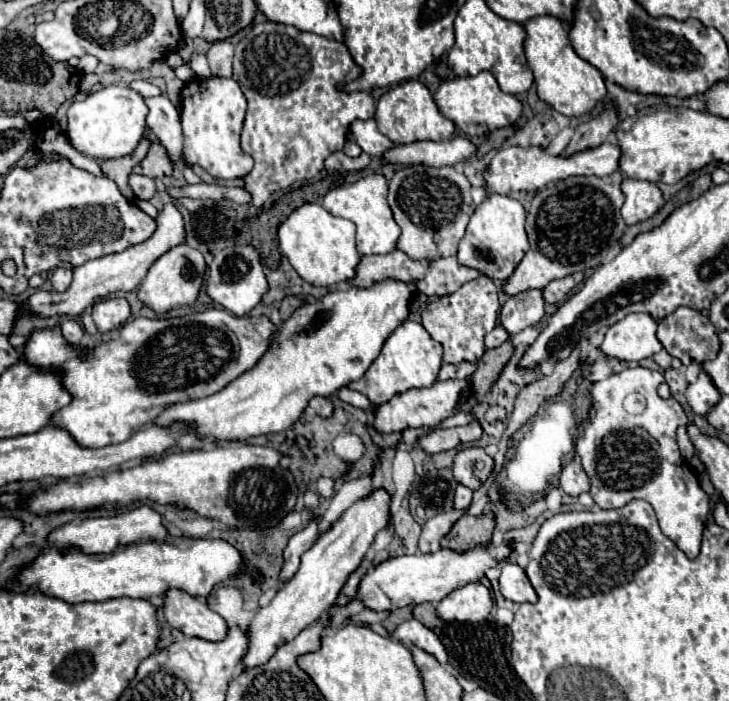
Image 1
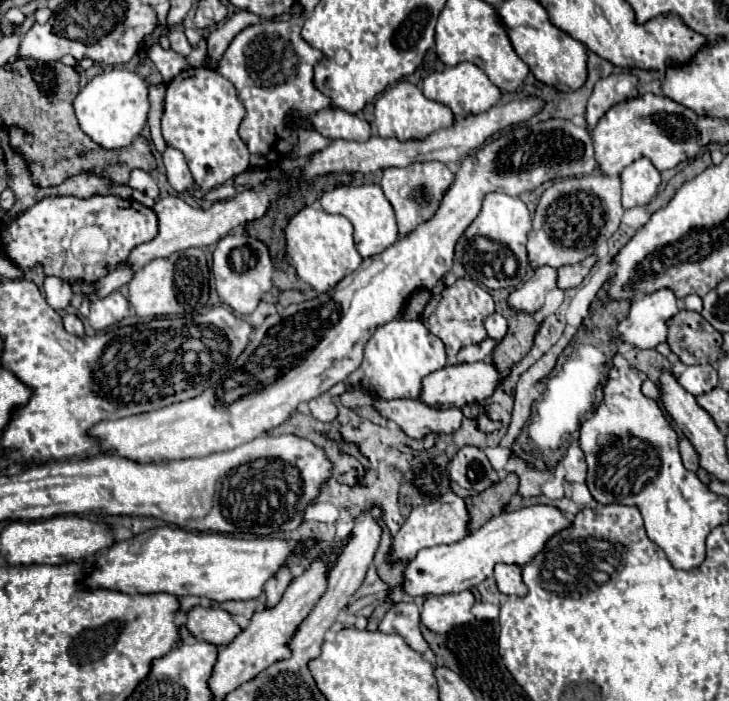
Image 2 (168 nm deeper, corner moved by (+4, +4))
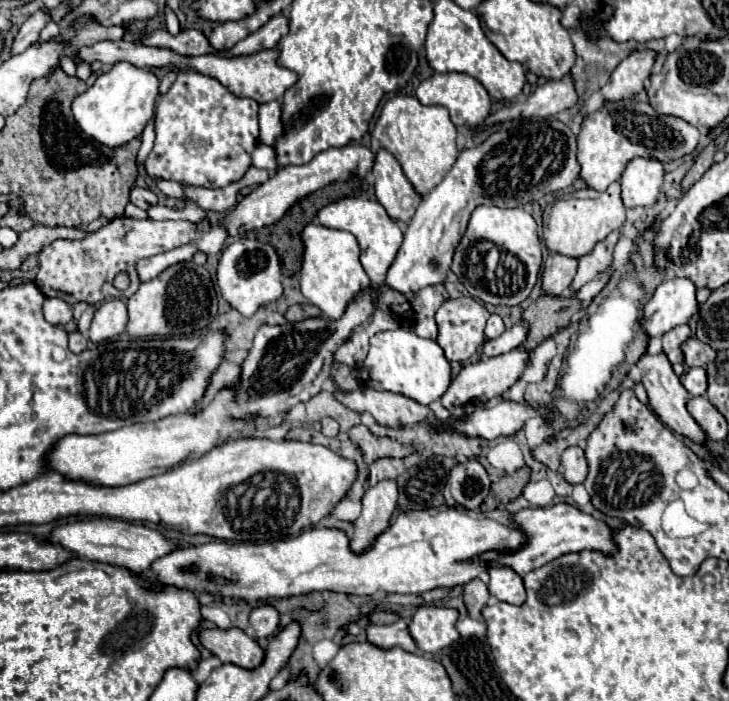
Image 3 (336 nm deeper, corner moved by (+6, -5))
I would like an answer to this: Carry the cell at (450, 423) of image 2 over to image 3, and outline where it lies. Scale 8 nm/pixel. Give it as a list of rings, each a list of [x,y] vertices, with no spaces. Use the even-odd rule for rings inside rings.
[[[334,386],[332,396],[348,406],[350,410],[368,412],[372,414],[378,424],[382,426],[404,426],[404,424],[416,424],[424,412],[432,412],[428,406],[422,406],[414,402],[408,396],[394,394],[388,390],[372,390],[372,388],[356,388],[350,392],[342,392]]]

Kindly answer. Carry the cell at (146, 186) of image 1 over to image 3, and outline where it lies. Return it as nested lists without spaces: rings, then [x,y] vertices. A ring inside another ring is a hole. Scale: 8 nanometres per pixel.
[[[132,188],[132,192],[130,192],[130,202],[136,204],[138,208],[142,208],[142,210],[148,210],[150,206],[154,206],[154,204],[158,202],[158,198],[156,198],[156,194],[154,194],[152,190],[148,190],[148,188]]]

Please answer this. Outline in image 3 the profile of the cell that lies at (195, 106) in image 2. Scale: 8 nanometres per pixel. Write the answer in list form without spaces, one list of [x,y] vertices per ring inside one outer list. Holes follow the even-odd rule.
[[[180,70],[172,88],[160,96],[154,116],[154,148],[146,160],[146,172],[152,180],[174,180],[184,186],[204,186],[220,188],[228,186],[244,176],[250,168],[250,154],[256,148],[258,138],[258,102],[252,98],[238,98],[216,78],[194,72]]]

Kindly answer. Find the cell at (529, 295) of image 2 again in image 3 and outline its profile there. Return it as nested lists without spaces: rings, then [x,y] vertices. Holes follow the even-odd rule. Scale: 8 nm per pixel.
[[[550,252],[544,260],[542,270],[542,288],[544,292],[552,292],[552,296],[560,296],[574,280],[578,268],[578,258],[570,258],[564,254]]]

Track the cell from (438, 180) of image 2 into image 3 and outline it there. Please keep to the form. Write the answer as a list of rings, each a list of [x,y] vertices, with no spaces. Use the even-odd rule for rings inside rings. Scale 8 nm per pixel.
[[[378,148],[372,174],[376,178],[378,202],[392,218],[408,222],[414,216],[422,198],[414,192],[412,184],[408,184],[398,160],[388,150]]]

